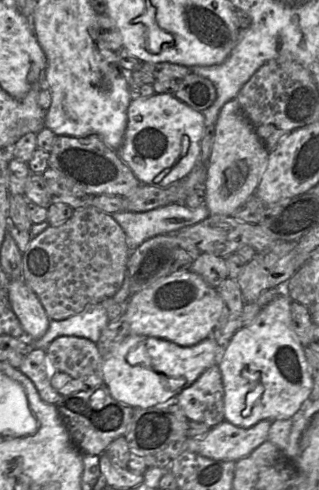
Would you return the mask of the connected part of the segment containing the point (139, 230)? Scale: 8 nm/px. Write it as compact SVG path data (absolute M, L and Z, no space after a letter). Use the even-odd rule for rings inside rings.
M172 203L144 212L115 212L111 216L123 229L127 247L133 252L145 240L192 226L208 218L210 213L205 204L188 208L183 203Z

